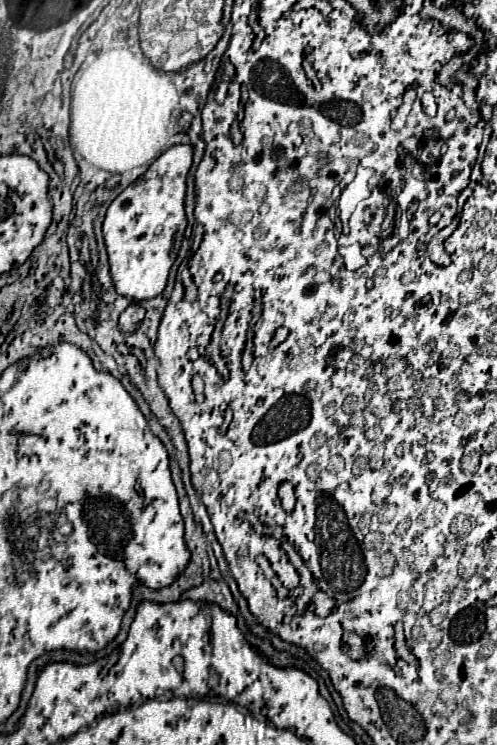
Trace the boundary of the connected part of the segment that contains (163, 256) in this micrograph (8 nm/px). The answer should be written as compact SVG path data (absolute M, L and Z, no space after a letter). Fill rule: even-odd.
M176 144L162 152L154 164L110 204L102 232L110 256L110 274L120 296L136 302L156 298L164 292L168 272L178 258L186 230L186 176L192 166L192 144Z

